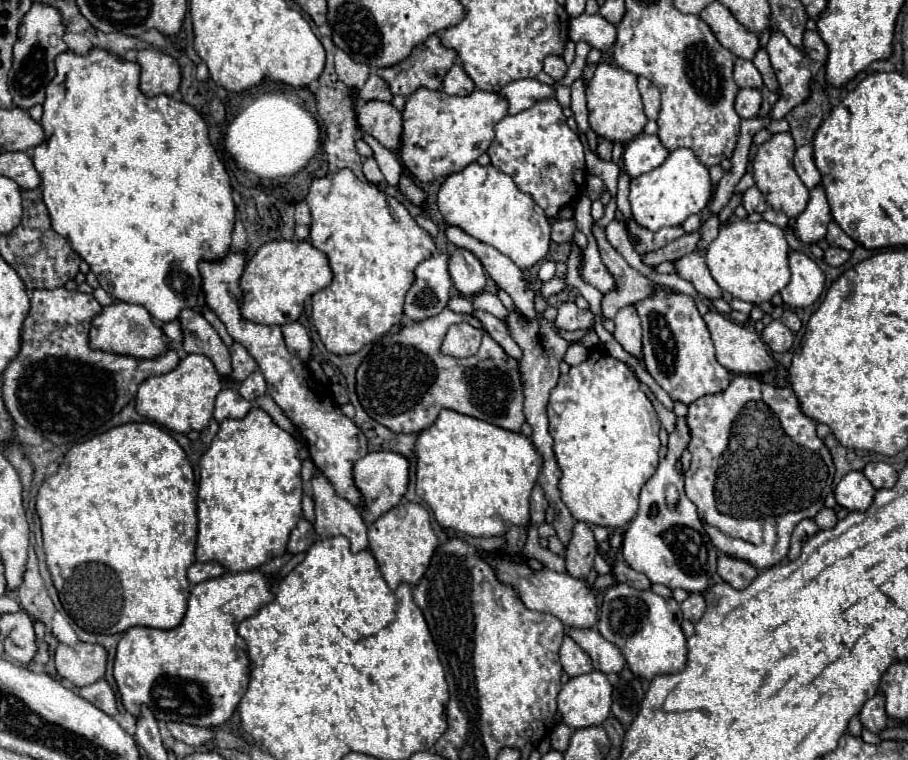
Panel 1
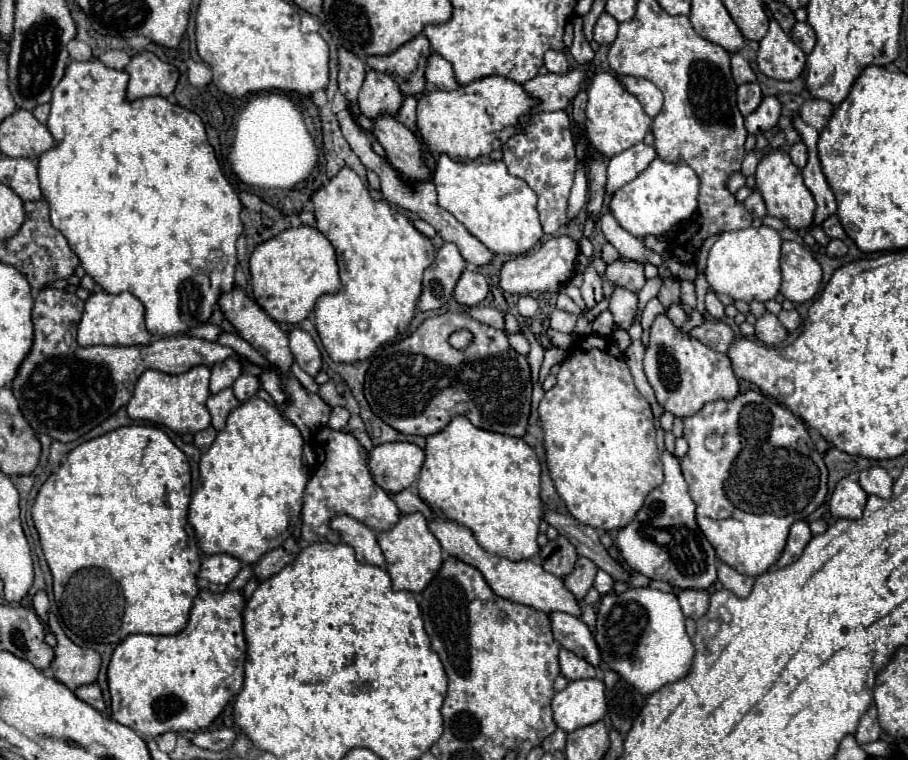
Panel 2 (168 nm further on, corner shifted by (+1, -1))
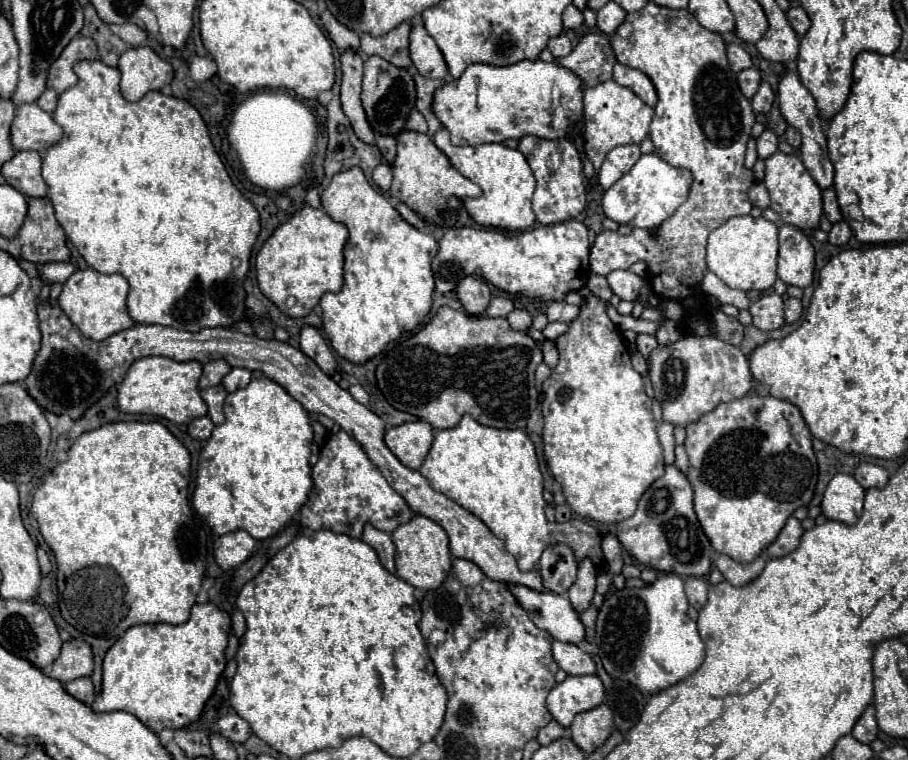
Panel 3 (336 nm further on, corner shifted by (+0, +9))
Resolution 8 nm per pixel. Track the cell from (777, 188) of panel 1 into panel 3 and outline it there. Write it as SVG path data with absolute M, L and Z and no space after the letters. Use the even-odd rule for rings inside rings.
M776 151L766 159L766 177L764 185L768 187L772 209L782 217L784 223L798 227L798 229L816 229L822 217L822 189L810 177L806 167L796 155L786 155Z

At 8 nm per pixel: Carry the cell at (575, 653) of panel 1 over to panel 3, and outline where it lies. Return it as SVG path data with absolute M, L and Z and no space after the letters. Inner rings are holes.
M552 643L552 655L560 669L564 669L568 675L592 675L596 673L596 665L588 653L584 653L574 643Z

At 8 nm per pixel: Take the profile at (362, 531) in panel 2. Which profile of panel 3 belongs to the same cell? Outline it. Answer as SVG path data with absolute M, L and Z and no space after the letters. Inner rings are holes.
M366 525L366 527L364 527L362 541L368 543L368 545L372 545L372 547L376 549L376 553L378 553L382 565L384 565L384 567L394 575L394 573L396 573L396 569L394 569L396 547L394 547L392 537L390 537L388 533L384 533L384 531L378 531L378 529L372 527L372 525Z

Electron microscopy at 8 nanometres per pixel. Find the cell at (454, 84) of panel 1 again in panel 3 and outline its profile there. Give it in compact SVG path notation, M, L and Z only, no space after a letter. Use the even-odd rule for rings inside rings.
M414 23L410 27L410 59L416 71L424 77L444 79L448 75L444 57L422 23Z

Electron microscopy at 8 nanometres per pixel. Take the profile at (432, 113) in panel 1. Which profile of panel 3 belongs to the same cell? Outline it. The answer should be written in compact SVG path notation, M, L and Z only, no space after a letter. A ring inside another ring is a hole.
M542 59L536 61L520 61L508 67L494 67L476 63L470 65L460 79L448 81L442 89L436 91L434 97L434 113L442 121L442 125L452 133L454 145L482 145L482 143L502 143L506 139L522 139L526 135L534 135L540 139L562 139L568 137L576 123L582 119L582 81L570 69L556 65L556 61L546 63Z

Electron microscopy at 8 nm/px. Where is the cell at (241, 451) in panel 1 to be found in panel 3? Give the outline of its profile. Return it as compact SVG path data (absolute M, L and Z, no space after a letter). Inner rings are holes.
M268 377L252 379L248 383L248 387L238 389L234 393L228 393L226 401L224 401L224 415L226 415L226 421L212 429L212 435L210 435L210 439L206 441L206 445L204 445L204 449L200 453L200 459L198 459L198 479L196 479L196 489L194 489L192 505L198 511L198 515L202 515L208 521L208 525L212 527L212 531L216 535L230 533L232 529L244 529L244 531L252 533L252 537L262 541L262 539L268 539L268 537L276 535L294 517L294 513L300 511L302 505L308 501L308 493L314 487L312 485L312 475L310 475L310 443L314 439L314 431L312 431L312 425L310 425L310 415L308 415L308 411L304 409L302 403L298 403L294 397L290 397L288 391L282 385L278 385L276 381L272 381Z

